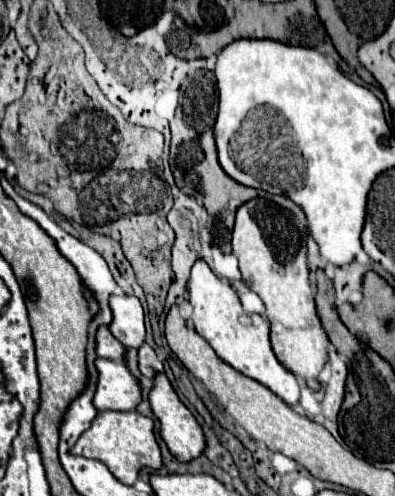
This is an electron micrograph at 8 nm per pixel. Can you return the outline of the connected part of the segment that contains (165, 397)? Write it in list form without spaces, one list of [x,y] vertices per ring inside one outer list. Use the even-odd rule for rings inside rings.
[[[156,373],[152,383],[154,383],[154,387],[152,387],[150,395],[148,395],[148,401],[150,401],[152,413],[160,421],[160,435],[162,435],[164,443],[168,445],[170,453],[178,461],[192,461],[192,459],[196,459],[198,455],[204,453],[204,447],[206,447],[206,437],[202,433],[202,427],[198,425],[194,415],[186,409],[186,405],[178,399],[176,391],[172,389],[172,385],[170,385],[170,381],[168,381],[168,377],[164,373]]]

